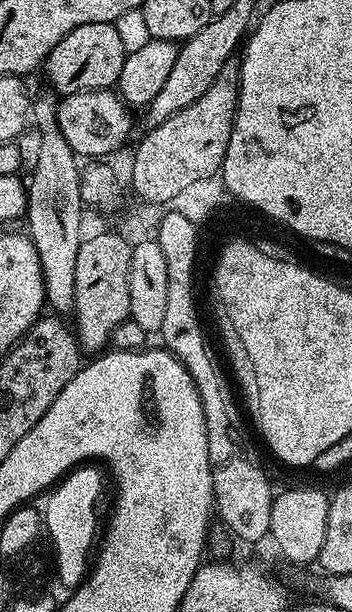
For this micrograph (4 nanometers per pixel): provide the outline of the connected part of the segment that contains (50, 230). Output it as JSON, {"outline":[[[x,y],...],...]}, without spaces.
{"outline":[[[53,94],[50,95],[40,98],[37,96],[31,102],[32,123],[33,126],[36,125],[40,145],[36,151],[32,179],[28,181],[24,223],[30,226],[28,234],[40,257],[49,310],[54,310],[51,311],[54,313],[70,313],[74,310],[76,253],[80,253],[80,245],[84,238],[84,204],[80,197],[79,177],[81,166],[74,150],[60,132],[57,98]]]}

